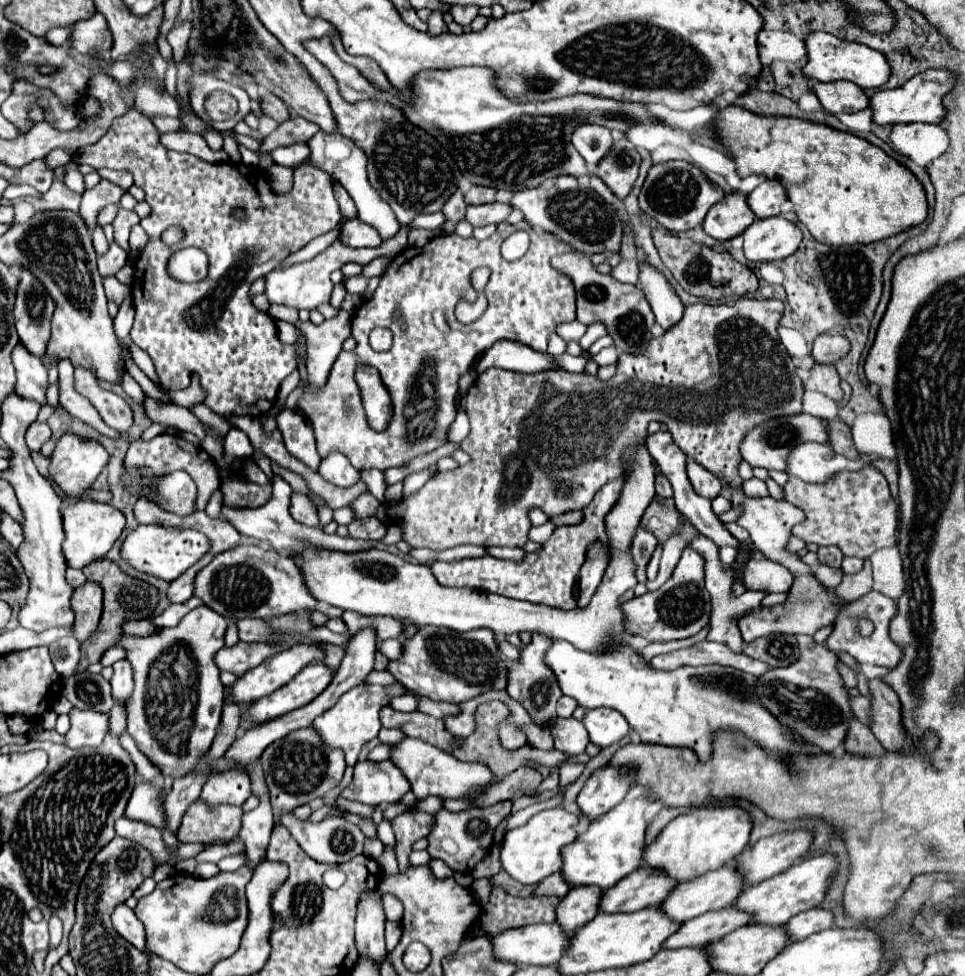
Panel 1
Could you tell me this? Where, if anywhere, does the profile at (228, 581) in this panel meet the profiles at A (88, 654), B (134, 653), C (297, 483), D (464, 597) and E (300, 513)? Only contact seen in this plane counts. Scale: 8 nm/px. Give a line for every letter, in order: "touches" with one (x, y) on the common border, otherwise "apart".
A: apart
B: touches (216, 612)
C: apart
D: touches (304, 580)
E: apart

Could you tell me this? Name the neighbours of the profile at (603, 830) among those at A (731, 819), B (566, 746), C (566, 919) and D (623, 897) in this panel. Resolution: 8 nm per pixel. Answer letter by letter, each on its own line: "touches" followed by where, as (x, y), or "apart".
A: touches (642, 855)
B: apart
C: touches (588, 885)
D: touches (623, 878)

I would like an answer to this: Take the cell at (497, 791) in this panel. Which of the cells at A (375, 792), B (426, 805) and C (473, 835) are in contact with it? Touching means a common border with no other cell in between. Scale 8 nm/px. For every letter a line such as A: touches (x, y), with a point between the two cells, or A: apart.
A: touches (402, 772)
B: touches (431, 796)
C: touches (491, 804)

